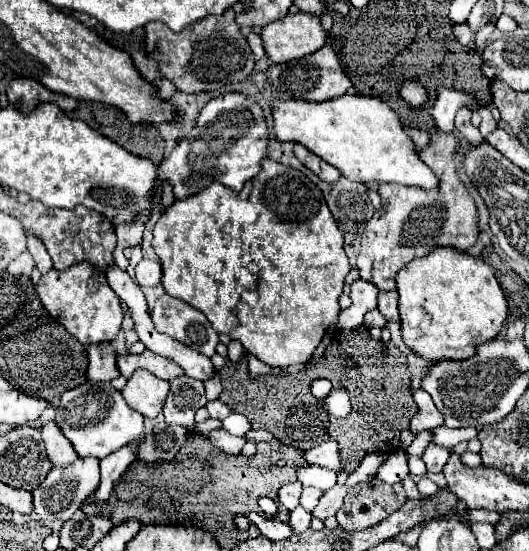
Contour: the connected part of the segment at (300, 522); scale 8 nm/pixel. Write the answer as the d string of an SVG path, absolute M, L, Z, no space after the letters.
M296 507L296 509L290 513L290 525L294 527L296 533L306 531L306 529L310 527L310 521L312 521L312 513L306 511L304 507Z

